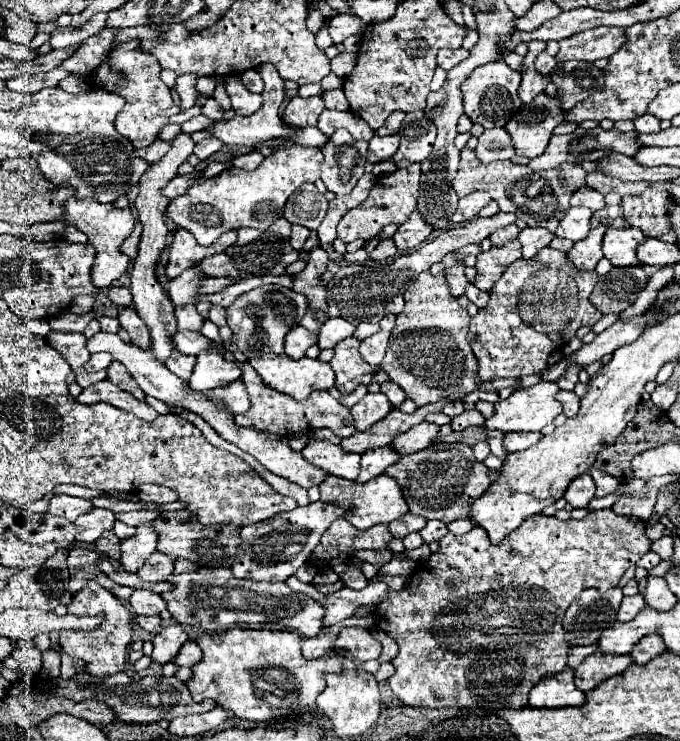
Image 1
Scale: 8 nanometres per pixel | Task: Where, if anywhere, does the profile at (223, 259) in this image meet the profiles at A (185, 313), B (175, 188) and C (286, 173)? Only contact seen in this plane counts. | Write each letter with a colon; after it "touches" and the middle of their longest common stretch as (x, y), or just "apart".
A: apart
B: apart
C: touches (259, 228)

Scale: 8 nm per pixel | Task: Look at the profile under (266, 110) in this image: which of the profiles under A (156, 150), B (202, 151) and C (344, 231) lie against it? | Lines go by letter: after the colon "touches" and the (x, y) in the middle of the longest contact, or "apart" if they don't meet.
A: apart
B: touches (217, 138)
C: apart

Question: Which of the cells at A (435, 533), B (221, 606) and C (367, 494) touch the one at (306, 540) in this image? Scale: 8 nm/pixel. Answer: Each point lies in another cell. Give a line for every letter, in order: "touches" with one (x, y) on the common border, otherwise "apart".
A: apart
B: touches (254, 580)
C: touches (334, 504)

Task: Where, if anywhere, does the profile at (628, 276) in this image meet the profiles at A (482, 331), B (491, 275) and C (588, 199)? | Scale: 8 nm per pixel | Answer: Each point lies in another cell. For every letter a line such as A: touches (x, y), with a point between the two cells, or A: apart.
A: touches (589, 300)
B: apart
C: apart

